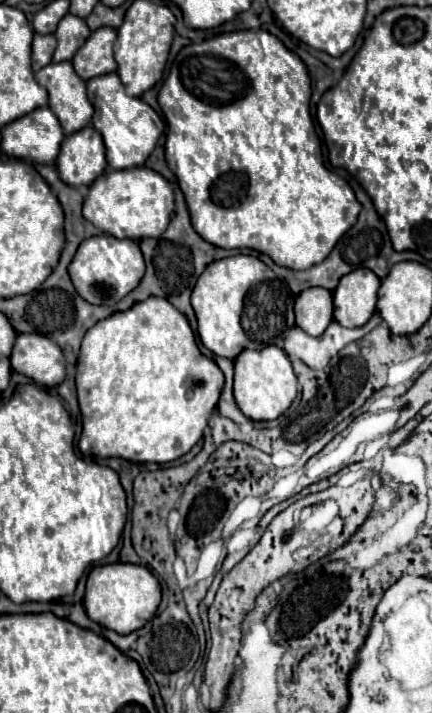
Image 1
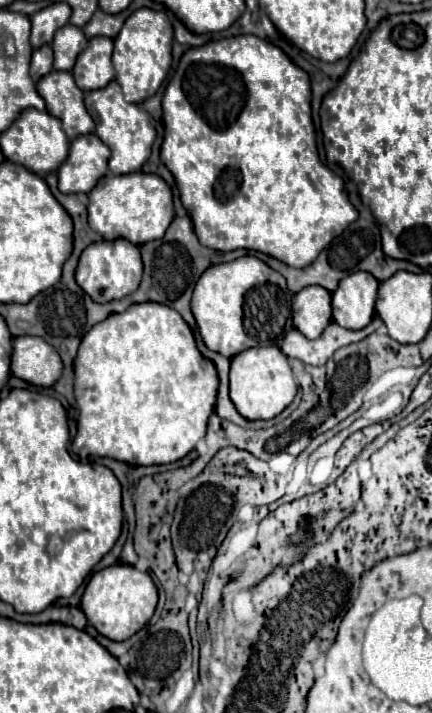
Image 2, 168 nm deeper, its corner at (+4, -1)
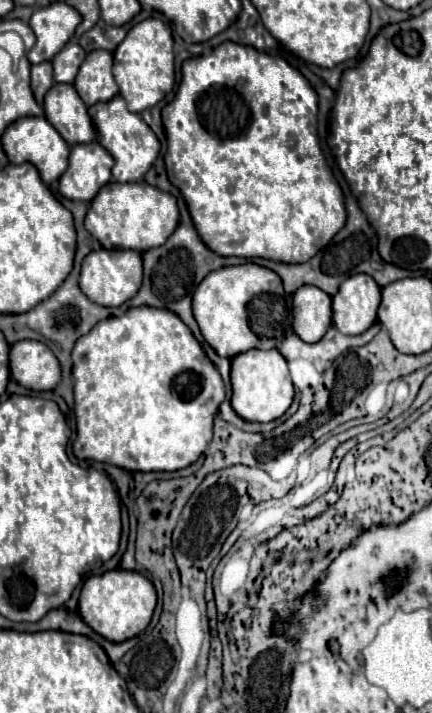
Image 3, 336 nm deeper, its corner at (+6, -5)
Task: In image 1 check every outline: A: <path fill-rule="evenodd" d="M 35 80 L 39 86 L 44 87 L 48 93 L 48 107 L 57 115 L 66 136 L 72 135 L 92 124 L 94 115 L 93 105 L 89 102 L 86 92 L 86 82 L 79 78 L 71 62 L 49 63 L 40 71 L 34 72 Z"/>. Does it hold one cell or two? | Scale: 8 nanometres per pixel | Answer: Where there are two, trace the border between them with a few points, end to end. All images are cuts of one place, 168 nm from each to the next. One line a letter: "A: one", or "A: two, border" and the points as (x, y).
A: one

